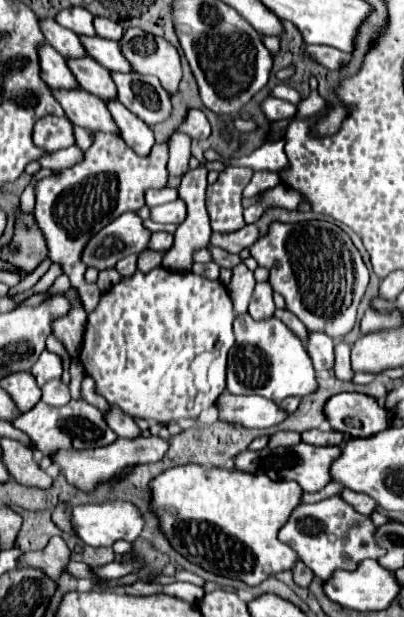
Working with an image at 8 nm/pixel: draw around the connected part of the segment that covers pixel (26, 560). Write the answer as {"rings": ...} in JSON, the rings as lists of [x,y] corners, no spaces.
{"rings":[[[55,536],[51,538],[45,550],[23,552],[17,560],[17,568],[39,568],[43,574],[55,580],[65,570],[67,562],[69,562],[69,548],[59,536]]]}

